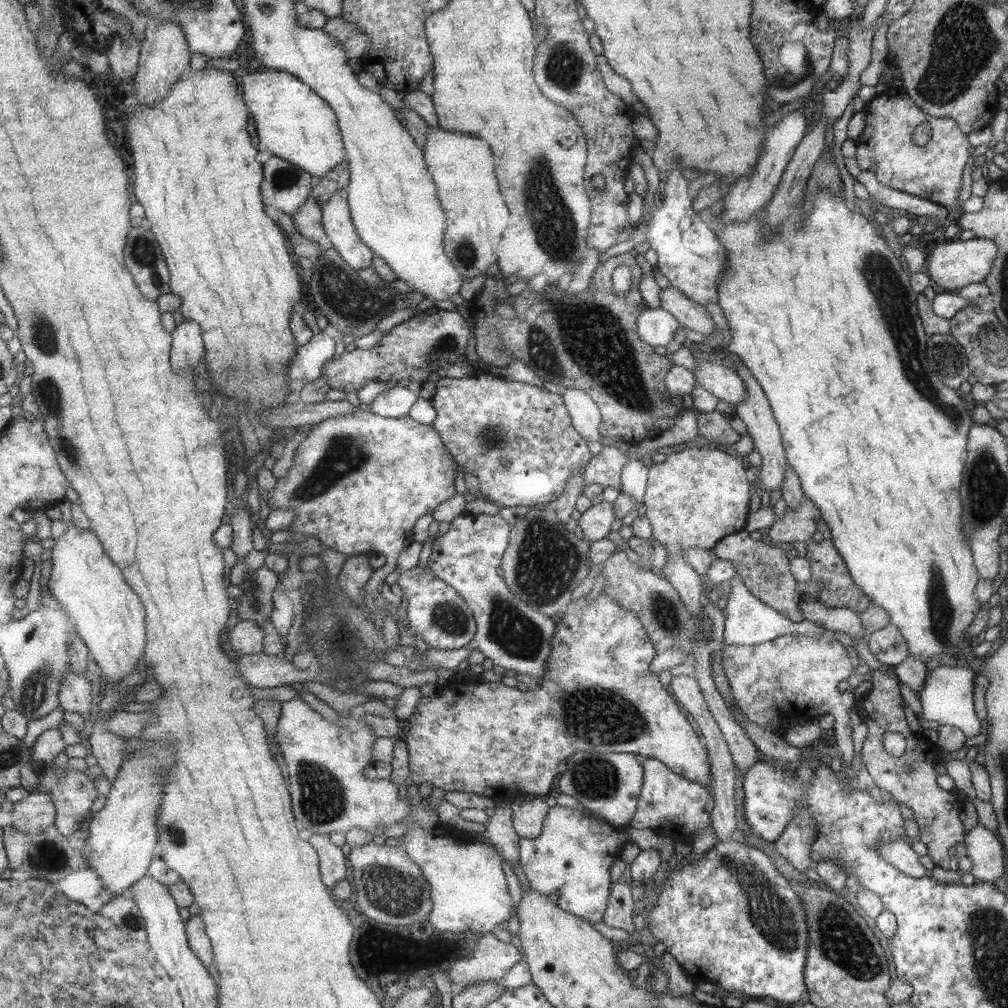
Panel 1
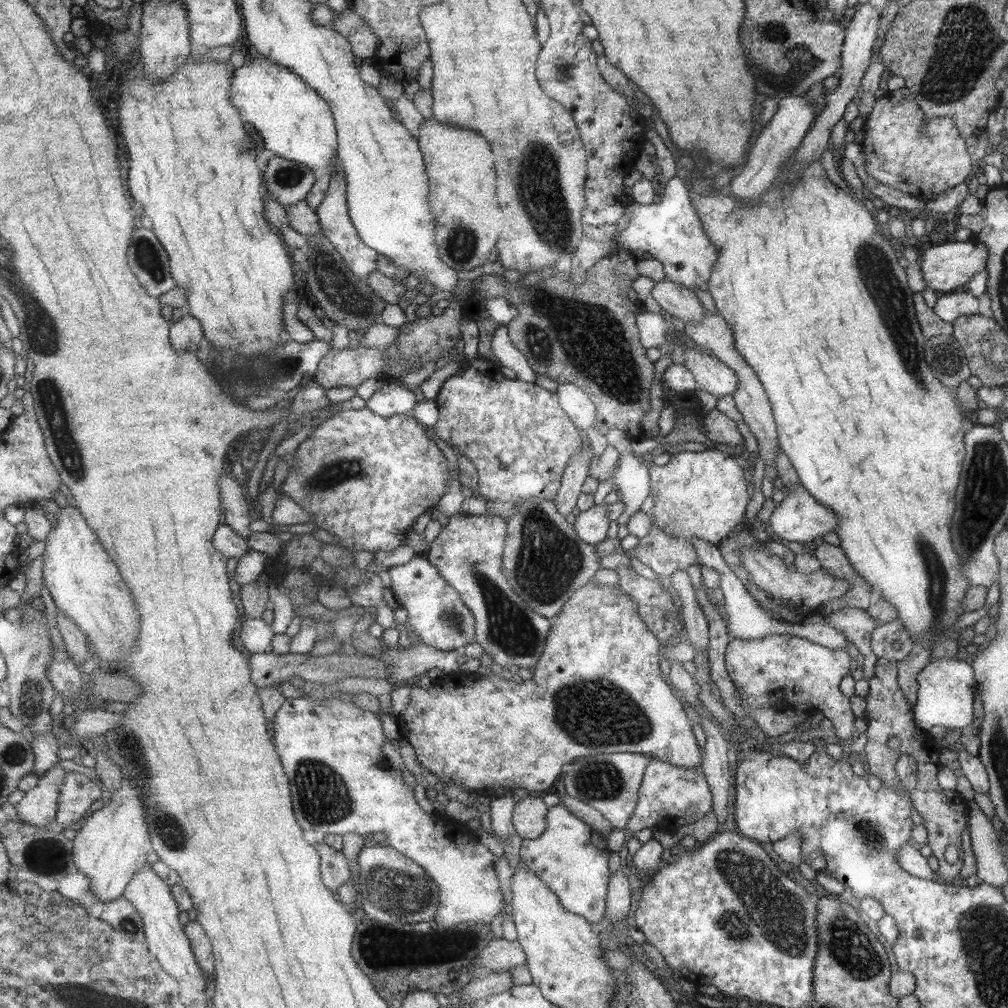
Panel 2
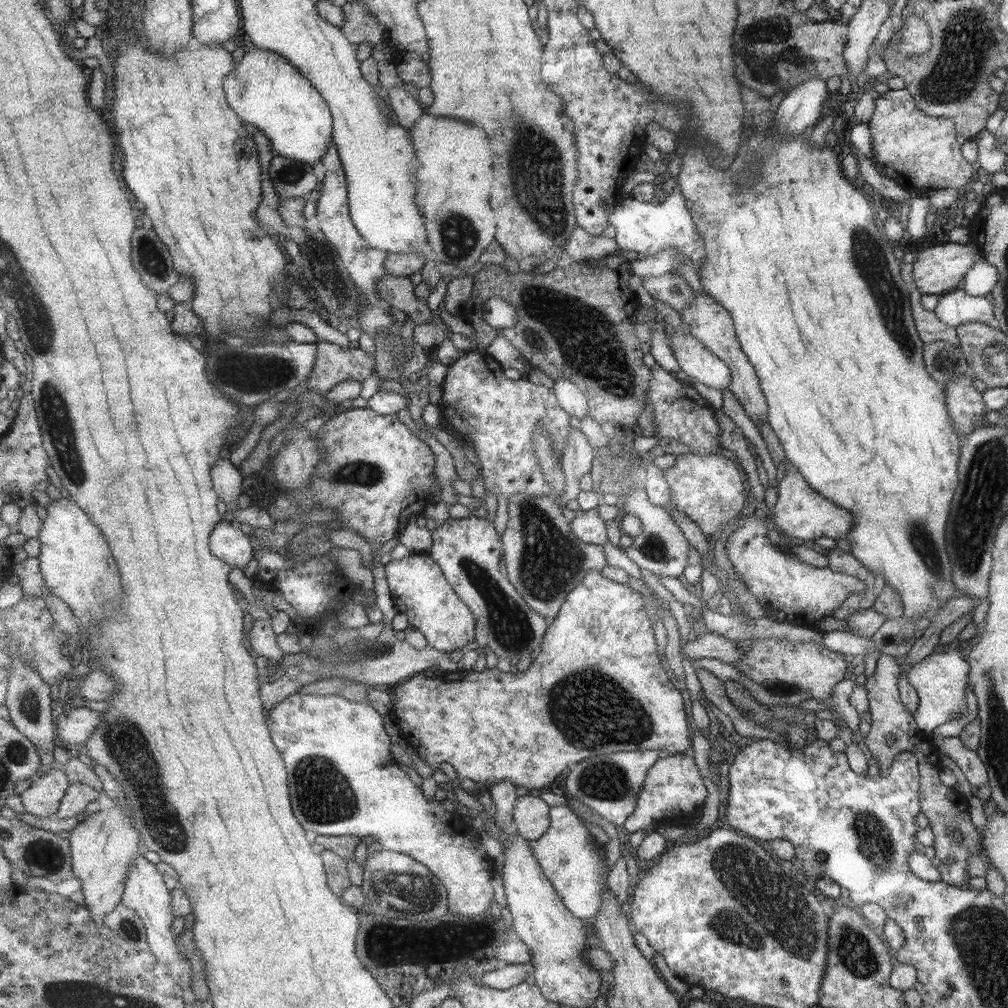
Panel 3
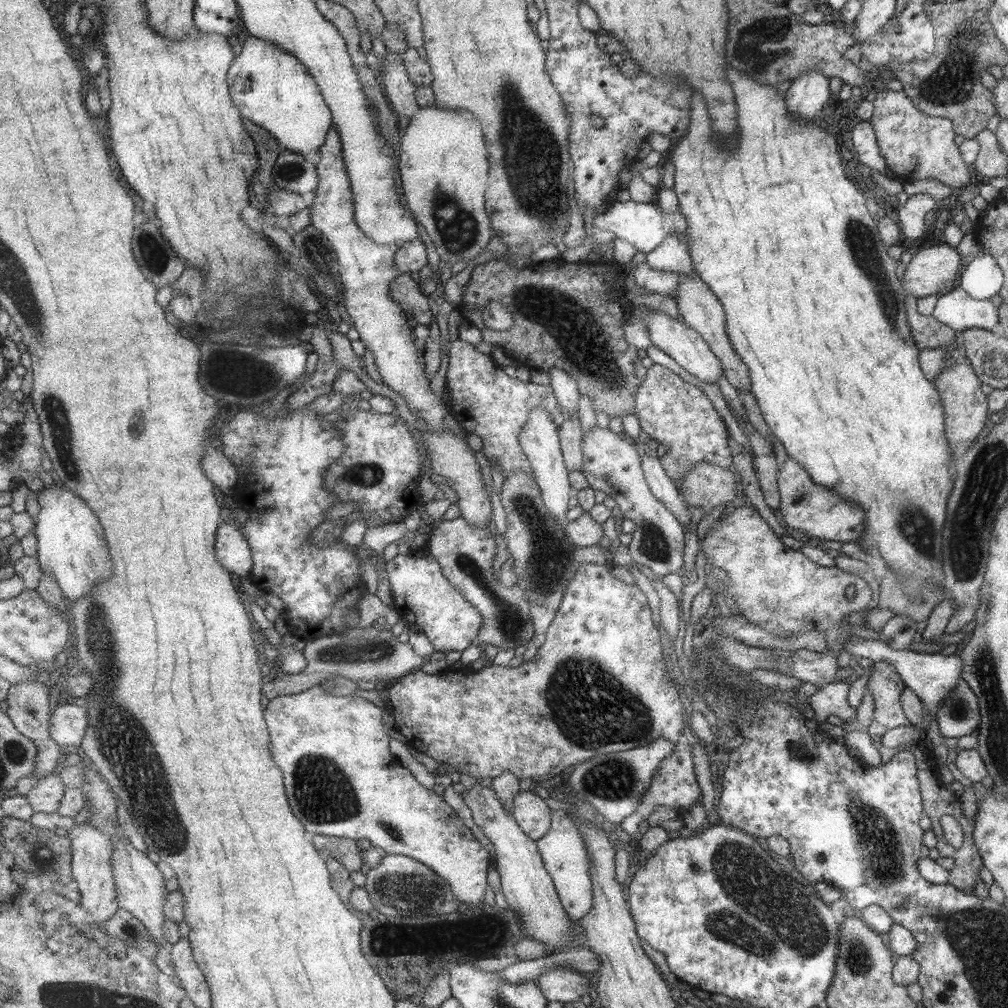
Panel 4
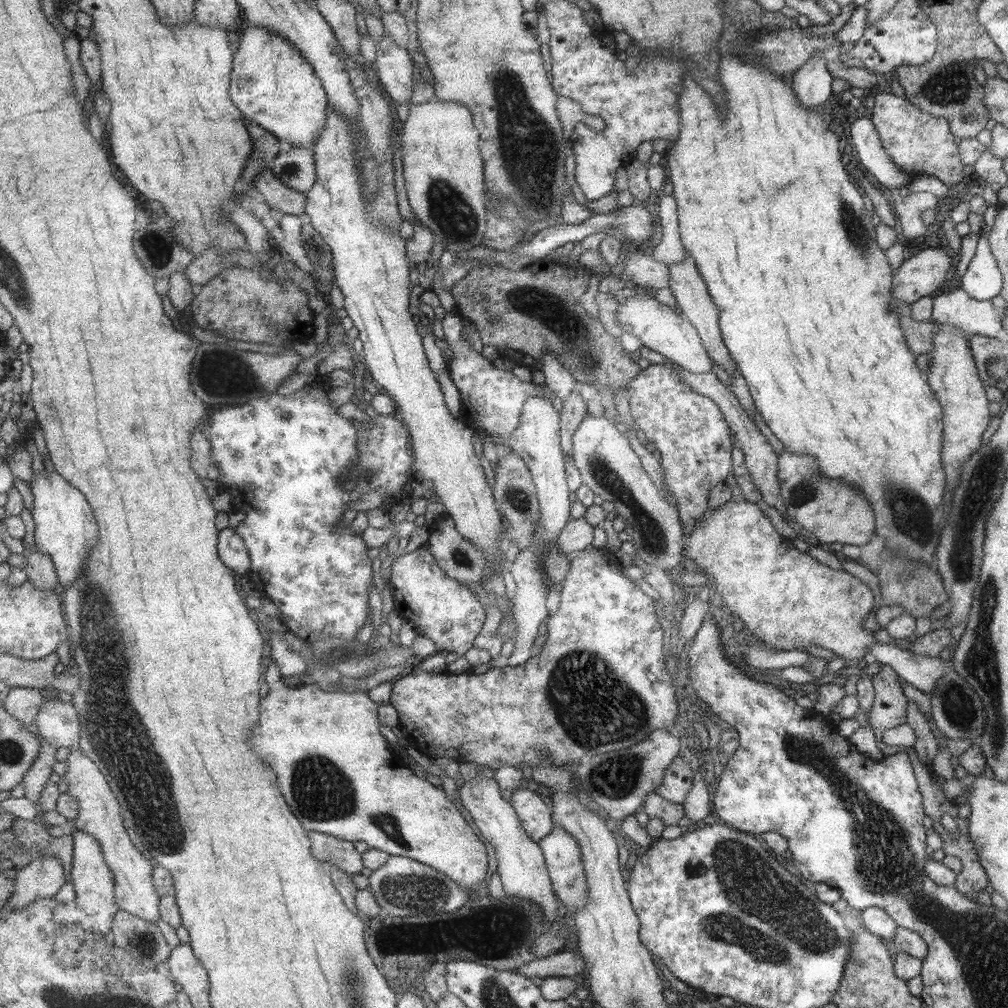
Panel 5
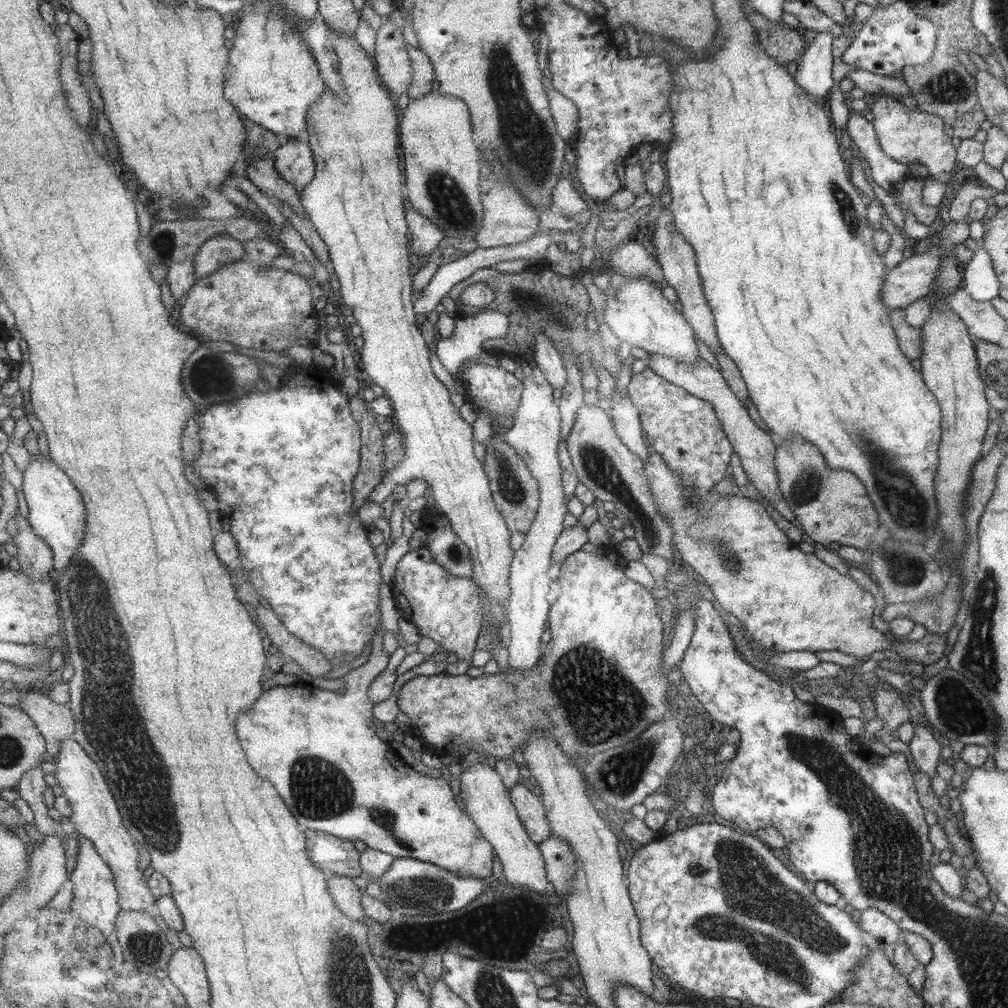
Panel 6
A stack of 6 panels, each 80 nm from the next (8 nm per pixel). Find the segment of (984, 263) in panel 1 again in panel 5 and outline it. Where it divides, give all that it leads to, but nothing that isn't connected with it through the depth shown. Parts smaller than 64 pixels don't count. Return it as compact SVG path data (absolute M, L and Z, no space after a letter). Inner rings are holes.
M928 247L918 250L915 254L901 263L897 274L893 276L894 299L902 303L911 304L922 296L935 294L947 274L947 264L951 266L951 258L947 256L947 248Z

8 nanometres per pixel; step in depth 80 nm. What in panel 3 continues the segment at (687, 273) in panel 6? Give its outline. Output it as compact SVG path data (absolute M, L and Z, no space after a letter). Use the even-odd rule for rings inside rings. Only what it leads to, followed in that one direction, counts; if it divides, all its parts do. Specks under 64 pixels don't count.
M694 292L694 303L684 308L680 313L682 324L686 332L696 337L713 356L717 356L730 370L732 382L728 389L734 394L739 406L754 424L767 421L767 403L761 392L759 381L753 367L749 365L746 356L739 348L738 340L734 331L732 318L722 306L719 306L705 292Z

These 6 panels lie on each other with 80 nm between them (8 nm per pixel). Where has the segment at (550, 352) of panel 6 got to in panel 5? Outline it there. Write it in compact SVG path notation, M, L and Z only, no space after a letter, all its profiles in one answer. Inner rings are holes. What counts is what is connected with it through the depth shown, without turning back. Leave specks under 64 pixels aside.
M546 351L542 354L540 365L542 367L540 371L545 377L545 386L561 401L565 400L572 389L578 386L571 373L566 368L563 368L561 363L550 352Z

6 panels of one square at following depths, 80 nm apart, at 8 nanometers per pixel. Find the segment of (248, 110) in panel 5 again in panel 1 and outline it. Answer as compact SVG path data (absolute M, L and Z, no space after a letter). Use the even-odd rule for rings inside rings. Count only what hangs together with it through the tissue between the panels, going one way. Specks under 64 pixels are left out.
M260 65L255 73L237 69L243 102L257 122L259 150L287 160L310 176L321 178L343 160L342 136L336 116L321 97L292 74Z

